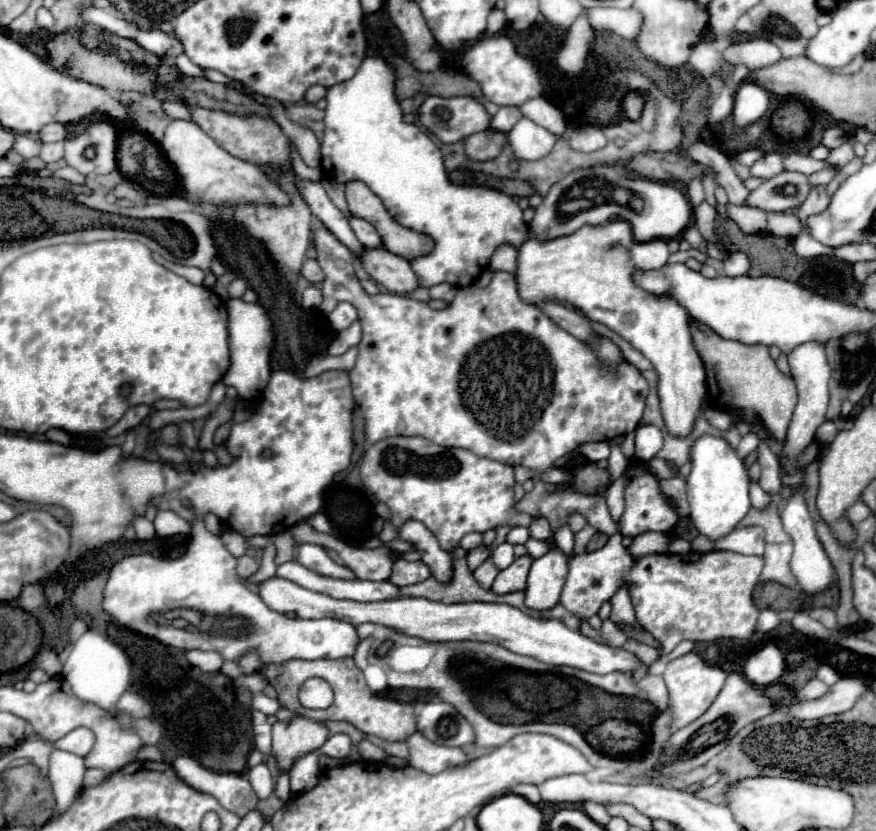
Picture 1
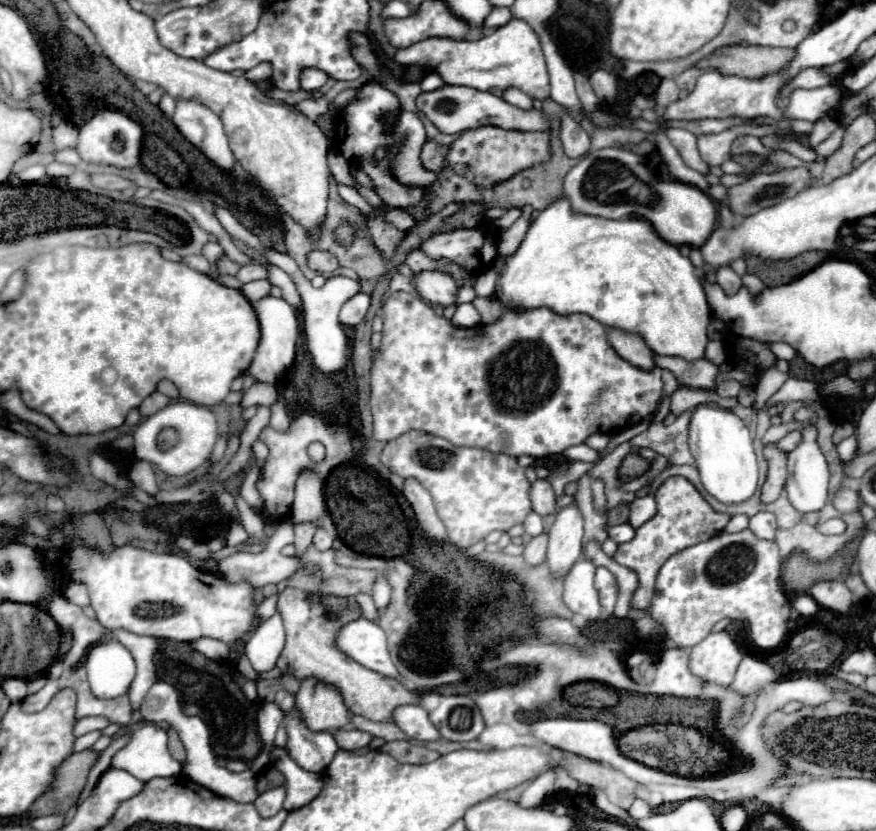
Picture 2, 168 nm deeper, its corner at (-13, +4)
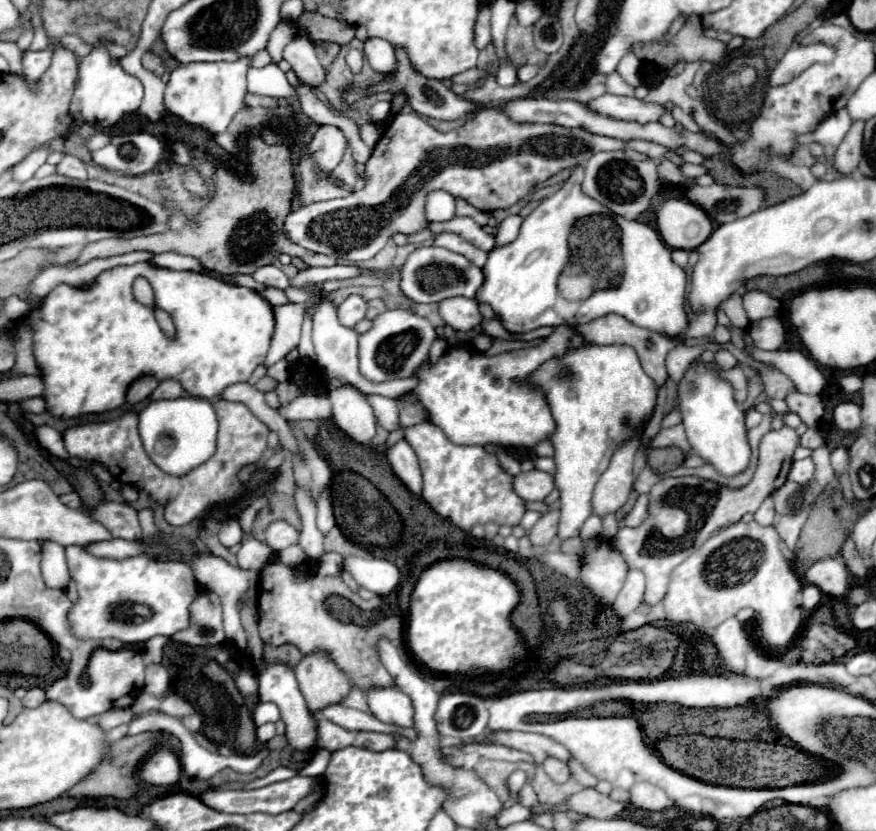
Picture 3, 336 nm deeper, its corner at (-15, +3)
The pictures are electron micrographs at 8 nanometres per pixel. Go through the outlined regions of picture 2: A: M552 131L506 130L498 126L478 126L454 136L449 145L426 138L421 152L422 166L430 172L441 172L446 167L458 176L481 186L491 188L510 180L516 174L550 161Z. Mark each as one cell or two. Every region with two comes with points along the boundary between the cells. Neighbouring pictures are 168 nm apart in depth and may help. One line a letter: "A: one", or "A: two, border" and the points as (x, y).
A: one

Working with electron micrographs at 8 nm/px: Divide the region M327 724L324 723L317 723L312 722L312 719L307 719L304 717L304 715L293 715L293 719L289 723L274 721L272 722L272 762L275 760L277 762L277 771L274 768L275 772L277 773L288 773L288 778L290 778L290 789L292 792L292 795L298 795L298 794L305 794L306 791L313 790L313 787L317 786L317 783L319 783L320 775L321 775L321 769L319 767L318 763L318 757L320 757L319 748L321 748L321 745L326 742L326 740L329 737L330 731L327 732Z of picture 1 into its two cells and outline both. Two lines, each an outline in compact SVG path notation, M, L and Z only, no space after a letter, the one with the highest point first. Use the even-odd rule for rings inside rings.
M293 715L289 723L272 722L272 762L277 762L275 772L288 773L299 756L309 754L310 751L319 752L319 748L329 737L330 731L327 732L327 728L327 724L312 722L312 719L307 719L304 715Z
M310 751L309 754L299 756L294 761L293 767L290 767L288 772L292 795L305 794L317 786L321 775L318 763L320 755L318 751Z

